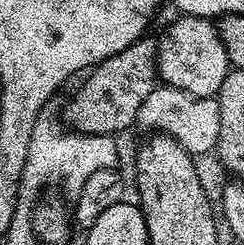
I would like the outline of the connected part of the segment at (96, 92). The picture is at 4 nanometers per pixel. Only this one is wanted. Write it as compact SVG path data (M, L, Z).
M142 36L135 40L127 48L123 48L123 52L103 60L84 75L85 83L74 92L73 99L69 102L69 114L80 133L117 136L120 135L120 130L136 123L139 108L159 82L158 39L149 37Z

